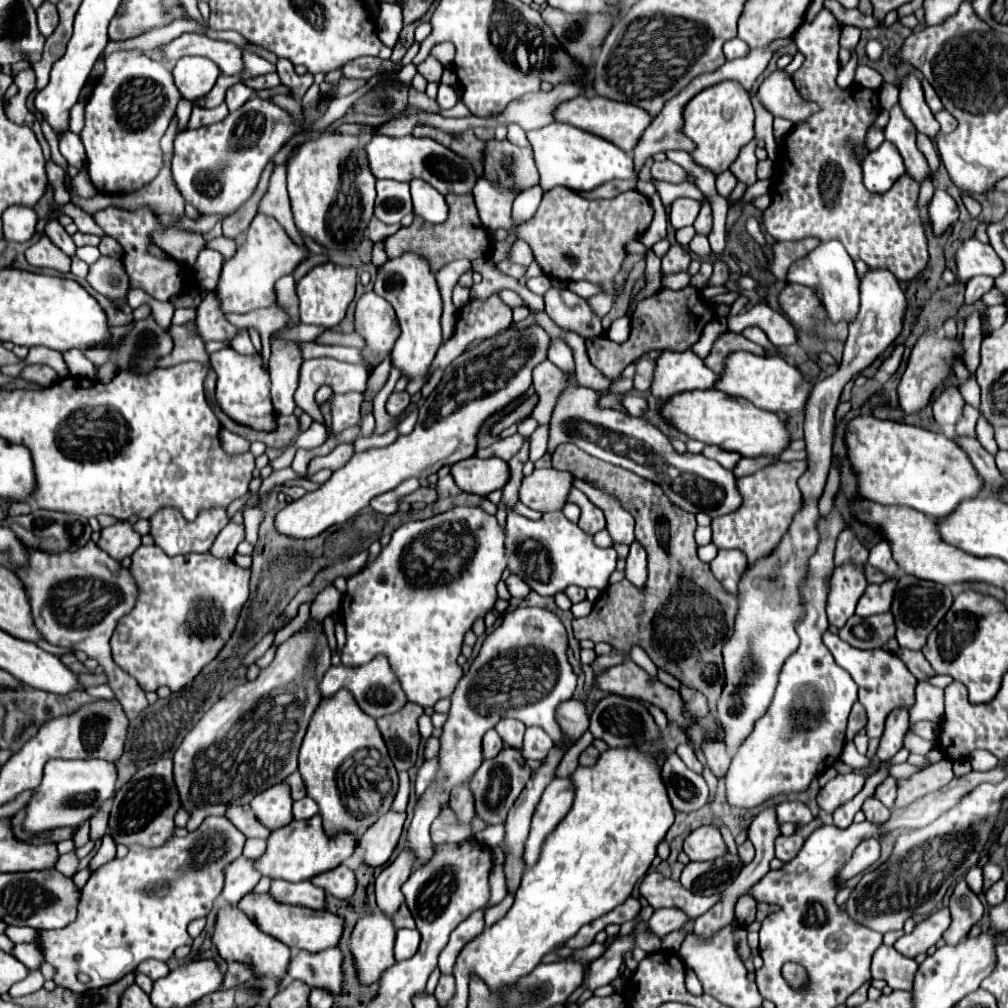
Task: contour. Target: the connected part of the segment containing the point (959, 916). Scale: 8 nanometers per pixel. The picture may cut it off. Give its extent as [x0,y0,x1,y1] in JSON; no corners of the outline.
[943,879,985,945]

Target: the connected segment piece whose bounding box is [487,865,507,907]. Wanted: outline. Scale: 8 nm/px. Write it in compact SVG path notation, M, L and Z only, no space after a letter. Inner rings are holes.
M493 867L493 873L491 873L491 901L487 907L499 903L505 895L507 895L507 889L505 889L505 873L503 873L503 867Z

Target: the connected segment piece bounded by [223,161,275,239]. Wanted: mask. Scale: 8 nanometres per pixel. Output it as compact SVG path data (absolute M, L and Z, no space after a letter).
M269 161L263 175L261 175L261 181L253 193L253 197L239 209L239 213L233 213L231 217L225 217L223 219L223 235L227 237L233 237L233 239L241 239L243 233L249 229L253 217L257 215L257 209L259 209L259 203L263 199L263 195L267 193L267 187L269 187L269 177L275 169L275 163Z

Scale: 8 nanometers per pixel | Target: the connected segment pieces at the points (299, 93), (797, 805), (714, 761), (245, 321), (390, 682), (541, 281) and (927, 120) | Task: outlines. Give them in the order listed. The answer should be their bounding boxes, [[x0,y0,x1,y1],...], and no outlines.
[[277,59,314,99],[777,801,813,825],[701,737,731,777],[227,305,291,371],[317,655,407,719],[527,277,551,295],[899,73,939,137]]

